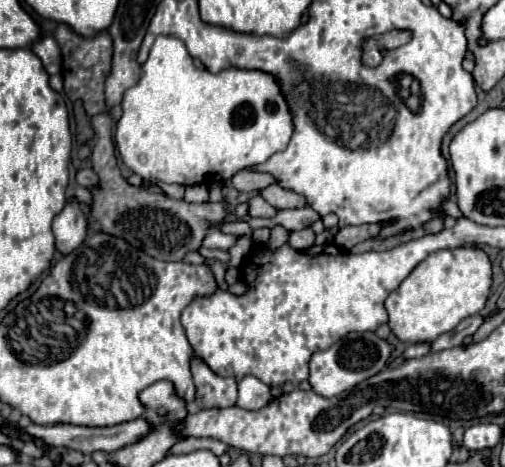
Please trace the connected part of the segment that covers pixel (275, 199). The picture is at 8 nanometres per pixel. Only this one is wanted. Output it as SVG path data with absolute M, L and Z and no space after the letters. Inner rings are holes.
M277 183L261 189L259 195L267 203L271 203L275 209L299 209L299 207L305 207L307 205L305 197L301 197L301 195L297 195L293 191L287 191L281 185L277 185Z

